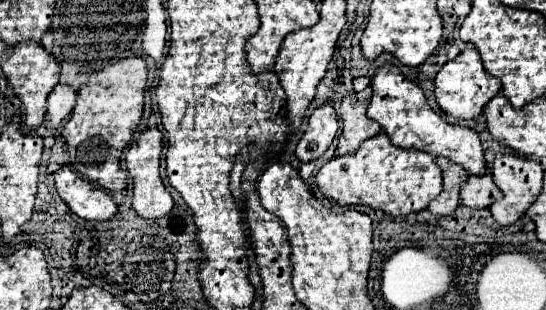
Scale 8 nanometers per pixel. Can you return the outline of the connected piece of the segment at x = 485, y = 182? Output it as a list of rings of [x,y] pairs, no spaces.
[[[484,173],[480,177],[470,175],[460,189],[460,197],[462,203],[470,209],[486,209],[502,197],[502,191],[494,185],[492,175]]]

